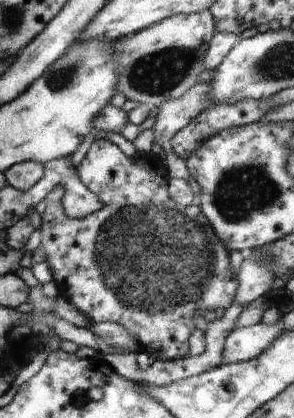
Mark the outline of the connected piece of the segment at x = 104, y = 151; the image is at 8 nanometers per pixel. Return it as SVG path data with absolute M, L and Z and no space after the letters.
M101 138L96 139L90 145L83 161L75 167L77 175L81 183L92 191L99 201L103 204L103 207L83 219L71 219L65 215L63 207L61 205L64 187L60 183L57 187L54 187L47 197L44 199L46 205L45 211L38 217L36 217L36 227L41 231L41 249L45 251L46 262L48 263L51 273L53 273L53 281L57 286L58 293L61 296L71 302L75 307L83 313L91 321L91 323L101 322L113 322L123 325L131 337L137 339L140 350L149 353L151 357L156 360L176 360L186 358L189 353L189 337L195 329L195 315L206 311L213 311L219 309L219 307L229 307L235 299L235 293L237 293L237 287L239 287L239 280L237 274L231 269L231 263L229 262L229 252L224 248L222 239L219 239L213 231L213 227L209 225L207 217L203 215L199 206L190 205L183 208L178 206L168 194L168 183L170 178L168 177L168 171L165 162L162 162L151 154L137 154L135 157L127 157L123 150L118 145L113 144L111 141Z

